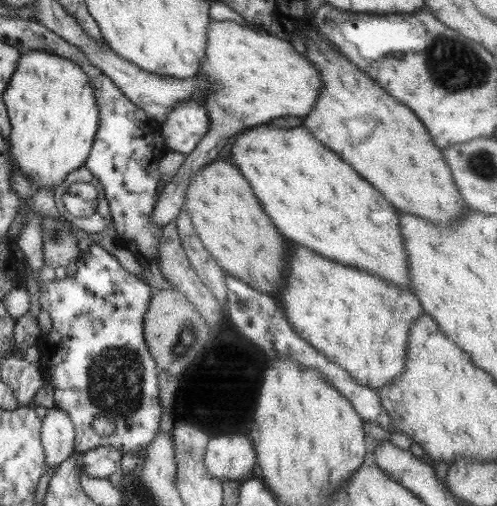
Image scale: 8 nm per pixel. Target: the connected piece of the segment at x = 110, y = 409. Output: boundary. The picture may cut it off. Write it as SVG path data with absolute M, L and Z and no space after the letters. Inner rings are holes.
M97 244L81 252L75 265L73 276L39 285L38 302L48 313L51 328L50 332L38 336L37 364L45 374L46 385L52 388L53 406L70 417L74 453L82 454L99 446L110 446L118 449L120 454L130 452L144 458L148 443L158 434L160 421L156 366L143 338L143 318L153 292L142 280L123 270L116 258ZM100 415L114 422L115 428L110 435L99 436L94 432L92 420Z

